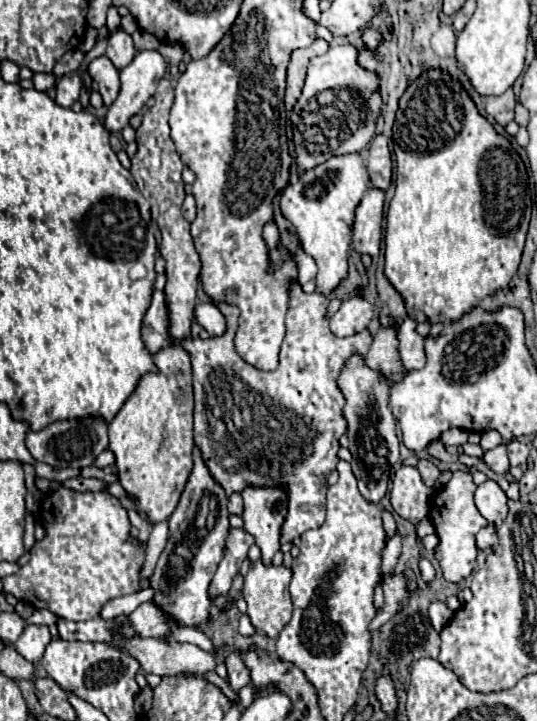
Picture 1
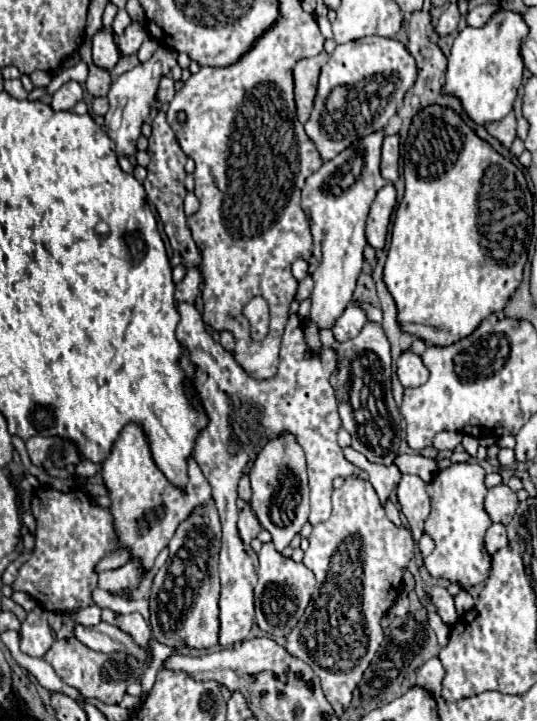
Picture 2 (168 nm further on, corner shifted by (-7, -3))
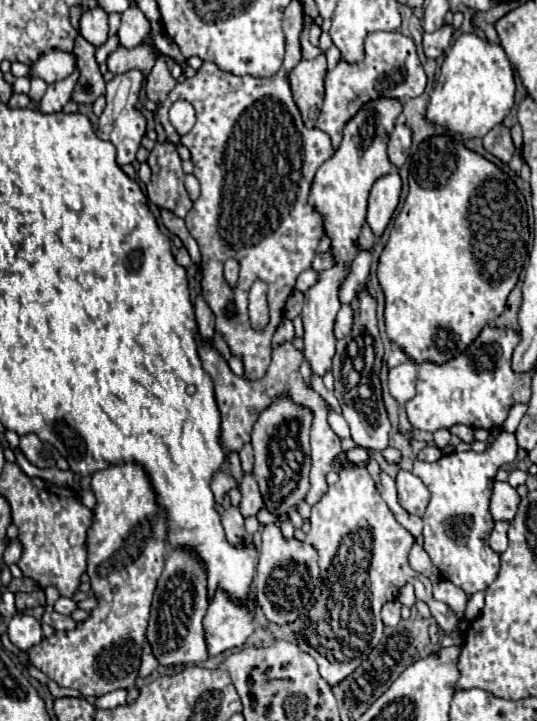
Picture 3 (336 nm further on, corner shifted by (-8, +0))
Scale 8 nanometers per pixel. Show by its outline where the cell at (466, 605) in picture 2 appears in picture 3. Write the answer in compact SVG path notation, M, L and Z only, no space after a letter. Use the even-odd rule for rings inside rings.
M364 467L342 471L340 481L328 487L328 493L322 497L322 503L316 503L312 507L310 533L306 535L306 543L310 543L318 551L320 579L310 597L310 603L306 605L306 611L302 611L302 615L294 623L294 635L298 647L310 657L314 657L322 679L330 687L338 685L348 675L352 675L360 667L360 663L370 655L370 651L380 643L384 635L384 625L380 619L382 605L394 601L404 583L412 583L417 600L428 603L431 615L446 633L450 633L458 623L458 619L450 615L450 609L432 597L432 583L408 565L408 553L414 543L414 537L394 519L392 511L382 501L374 479Z

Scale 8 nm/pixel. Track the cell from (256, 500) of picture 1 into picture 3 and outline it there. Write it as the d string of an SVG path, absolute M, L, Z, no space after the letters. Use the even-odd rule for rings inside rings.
M278 399L278 403L274 403L274 407L268 407L266 411L262 411L262 415L258 417L258 423L254 425L254 431L252 431L254 479L256 479L258 487L260 487L264 507L276 519L280 519L282 515L288 517L288 513L292 509L298 509L298 505L306 499L306 493L308 493L308 487L310 487L310 483L308 483L308 475L310 475L308 433L310 433L310 411L306 411L306 407L298 407L290 399Z

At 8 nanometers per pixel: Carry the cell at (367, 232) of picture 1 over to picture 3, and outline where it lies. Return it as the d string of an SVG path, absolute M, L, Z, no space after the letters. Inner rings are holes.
M390 171L374 183L368 199L368 225L376 237L380 237L390 223L400 199L400 189L402 181L398 171Z

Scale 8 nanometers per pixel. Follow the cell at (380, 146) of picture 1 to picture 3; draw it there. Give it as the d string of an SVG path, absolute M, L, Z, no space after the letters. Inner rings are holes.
M396 125L394 131L390 133L388 139L388 159L394 167L402 167L406 157L408 157L408 147L410 147L412 135L406 125Z

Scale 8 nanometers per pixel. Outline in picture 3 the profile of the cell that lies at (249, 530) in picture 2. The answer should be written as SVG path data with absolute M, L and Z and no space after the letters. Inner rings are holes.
M244 475L240 493L242 493L242 499L240 499L240 513L242 513L244 517L256 515L256 513L264 507L262 495L260 495L258 485L254 483L254 477L252 477L252 475Z

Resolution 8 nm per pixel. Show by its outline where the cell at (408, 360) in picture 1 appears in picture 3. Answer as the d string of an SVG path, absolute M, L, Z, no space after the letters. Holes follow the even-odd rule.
M406 361L406 363L390 369L388 387L390 387L392 397L398 403L404 403L406 399L410 399L414 395L414 391L416 391L416 369L418 369L418 365L414 361Z

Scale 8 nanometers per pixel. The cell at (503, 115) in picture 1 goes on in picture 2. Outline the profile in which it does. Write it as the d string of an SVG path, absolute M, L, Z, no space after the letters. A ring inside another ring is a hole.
M509 112L503 120L493 122L487 126L487 132L497 138L505 148L511 148L513 140L515 140L515 114Z

